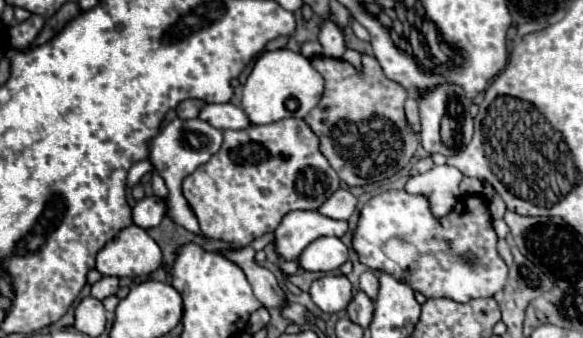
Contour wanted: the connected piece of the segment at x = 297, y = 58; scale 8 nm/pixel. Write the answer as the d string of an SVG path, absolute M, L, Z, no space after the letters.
M274 50L262 52L242 90L241 108L252 124L272 124L282 118L304 118L322 98L324 78L300 52Z

